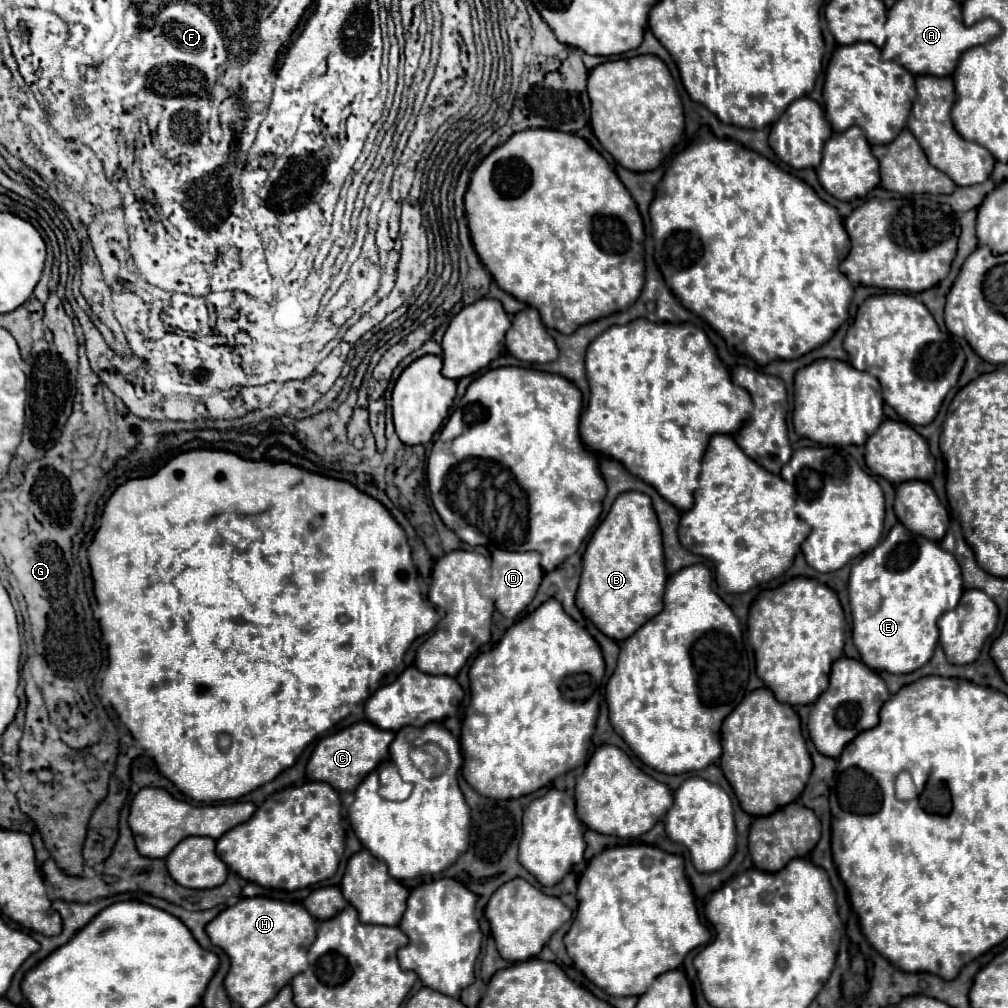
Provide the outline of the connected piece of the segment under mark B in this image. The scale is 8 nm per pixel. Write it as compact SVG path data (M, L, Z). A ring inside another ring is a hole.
M623 492L587 544L575 602L605 636L621 642L663 610L665 582L661 530L651 498L643 492Z

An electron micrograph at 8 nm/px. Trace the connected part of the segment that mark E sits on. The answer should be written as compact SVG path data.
M897 522L881 544L863 554L851 568L853 642L861 660L873 670L891 674L909 674L921 668L937 646L939 616L955 609L961 594L963 576L955 556Z

